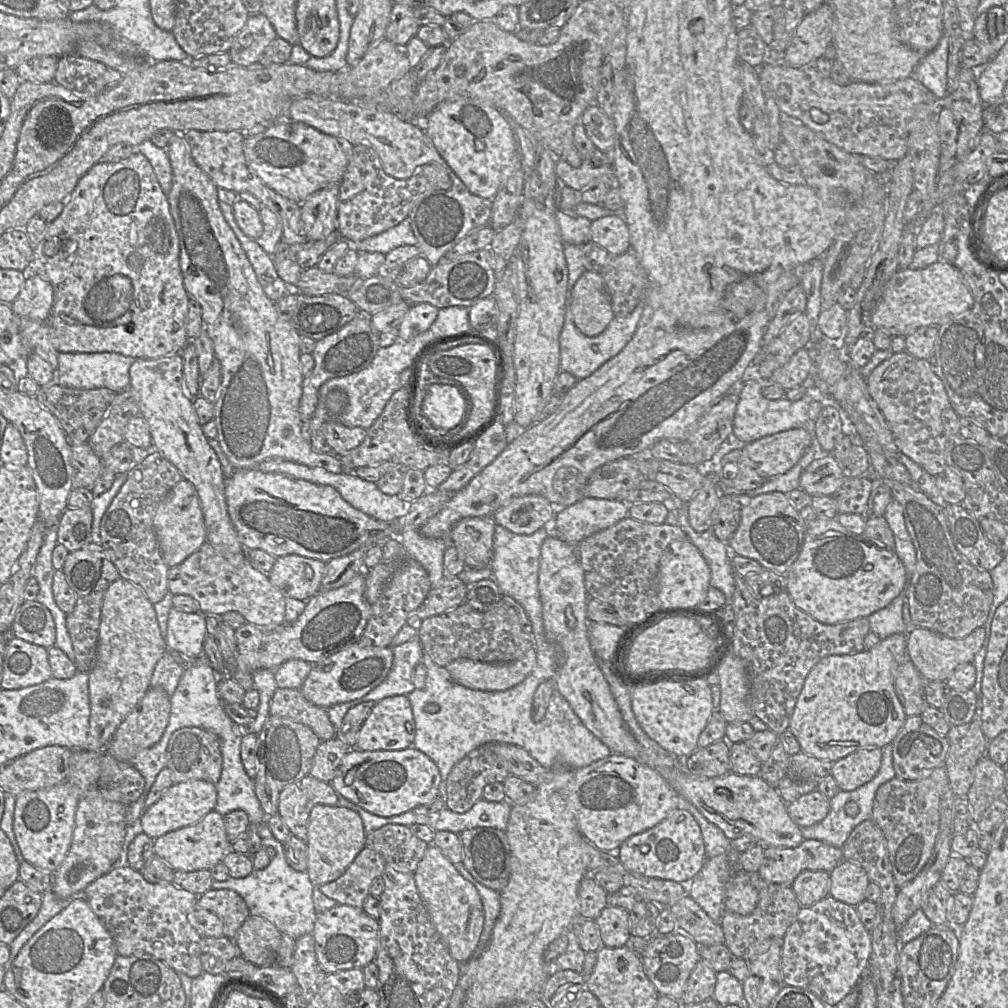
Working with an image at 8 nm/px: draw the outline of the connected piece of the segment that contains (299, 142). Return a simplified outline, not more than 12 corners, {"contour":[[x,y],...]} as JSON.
{"contour":[[283,119],[245,137],[262,182],[301,204],[341,182],[347,148]]}

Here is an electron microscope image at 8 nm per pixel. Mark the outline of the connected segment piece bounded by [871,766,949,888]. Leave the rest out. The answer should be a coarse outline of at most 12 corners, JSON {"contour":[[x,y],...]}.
{"contour":[[894,777],[875,795],[896,885],[929,860],[949,779]]}

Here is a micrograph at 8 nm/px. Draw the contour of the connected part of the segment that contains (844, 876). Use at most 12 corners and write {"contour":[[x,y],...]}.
{"contour":[[843,860],[829,874],[830,896],[854,907],[871,881],[861,865]]}

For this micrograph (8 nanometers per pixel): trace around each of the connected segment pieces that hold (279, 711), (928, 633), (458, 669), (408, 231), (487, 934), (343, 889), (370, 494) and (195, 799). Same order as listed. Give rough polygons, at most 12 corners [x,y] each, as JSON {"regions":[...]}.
{"regions":[[[277,688],[269,714],[308,726],[321,741],[336,736],[327,709],[300,689]],[[912,626],[908,657],[926,681],[973,663],[984,626],[962,639]],[[536,649],[508,663],[457,659],[445,668],[467,688],[504,691],[532,672]],[[408,217],[395,227],[356,244],[359,253],[385,255],[417,246]],[[454,865],[475,886],[484,908],[484,926],[478,943],[480,953],[490,942],[500,914],[499,892],[484,886],[465,868]],[[365,846],[339,878],[320,890],[362,909],[384,859]],[[282,458],[257,469],[332,486],[351,506],[387,523],[412,504],[354,473]],[[174,783],[140,817],[156,839],[214,810],[216,786]]]}

